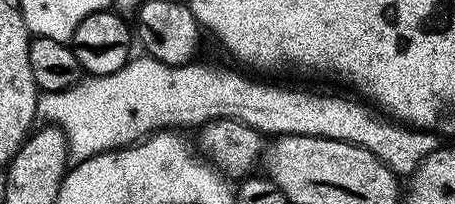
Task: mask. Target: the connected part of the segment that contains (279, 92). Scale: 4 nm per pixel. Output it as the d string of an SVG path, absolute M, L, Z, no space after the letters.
M150 57L142 58L128 58L127 64L121 69L108 75L83 77L87 79L81 80L80 83L72 82L63 91L44 91L40 94L38 118L63 131L72 160L82 161L106 151L129 147L160 129L195 129L214 119L241 121L241 125L249 125L249 129L258 131L264 137L300 135L357 144L373 153L392 172L401 177L414 174L425 157L439 147L439 139L434 132L408 128L385 119L379 121L363 107L365 105L362 102L359 104L343 97L314 95L311 91L294 91L291 87L274 87L273 84L262 83L259 79L246 79L245 76L238 75L227 67L210 67L207 63L199 63L200 61L185 63L182 67L170 67Z

